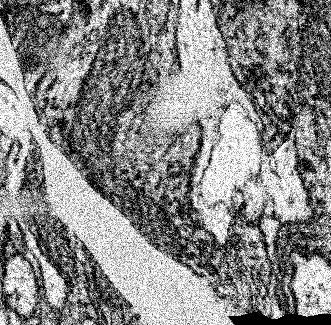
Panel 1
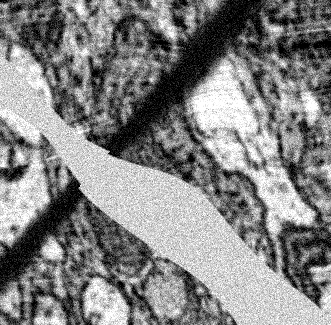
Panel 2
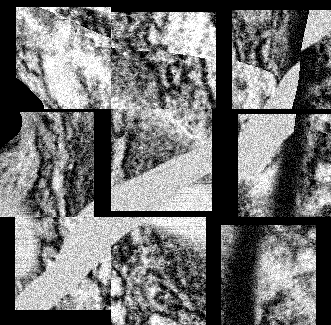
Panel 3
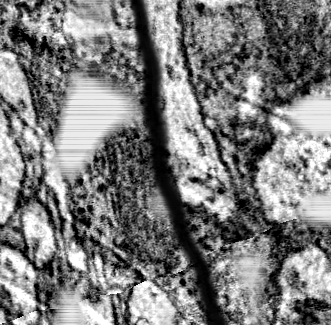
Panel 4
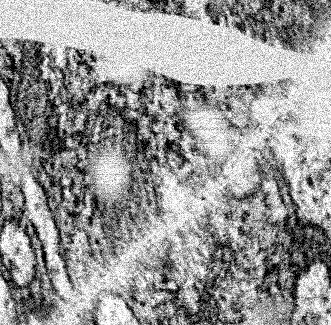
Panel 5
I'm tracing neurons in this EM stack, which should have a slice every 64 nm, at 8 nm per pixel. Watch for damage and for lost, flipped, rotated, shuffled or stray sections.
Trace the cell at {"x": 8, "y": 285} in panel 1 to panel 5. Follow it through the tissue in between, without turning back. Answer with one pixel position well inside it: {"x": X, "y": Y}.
{"x": 16, "y": 254}

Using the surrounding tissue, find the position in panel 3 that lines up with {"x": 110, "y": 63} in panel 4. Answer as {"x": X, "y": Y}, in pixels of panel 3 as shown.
{"x": 121, "y": 64}

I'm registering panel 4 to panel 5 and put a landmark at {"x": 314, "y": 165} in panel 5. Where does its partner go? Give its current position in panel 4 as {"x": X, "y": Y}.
{"x": 284, "y": 177}

